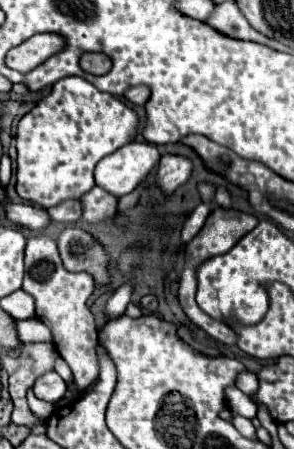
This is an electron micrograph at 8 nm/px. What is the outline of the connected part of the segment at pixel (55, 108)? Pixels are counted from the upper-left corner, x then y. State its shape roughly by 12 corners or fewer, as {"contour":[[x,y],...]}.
{"contour":[[80,76],[16,130],[16,192],[52,208],[94,188],[138,116]]}

